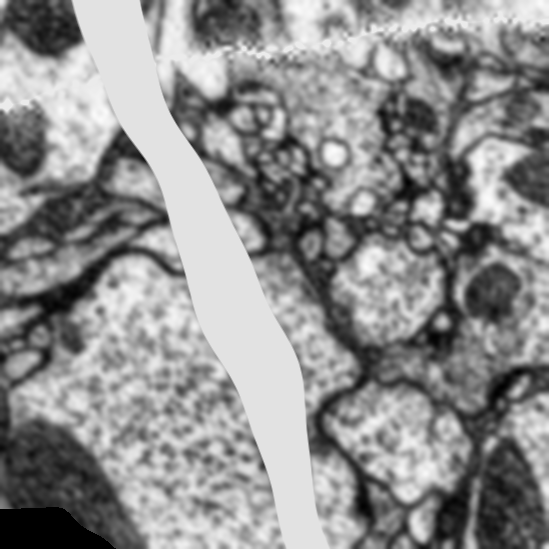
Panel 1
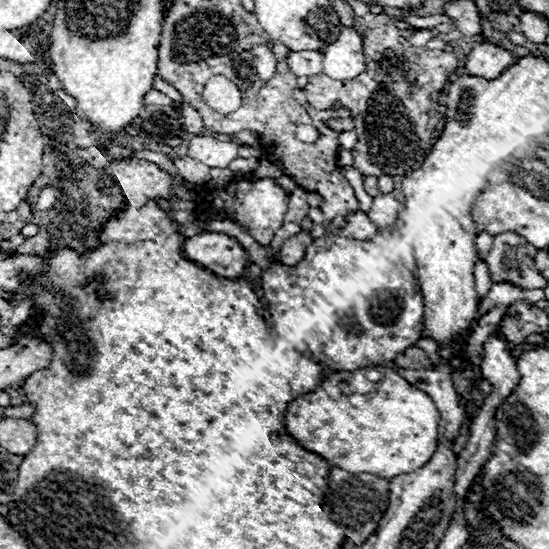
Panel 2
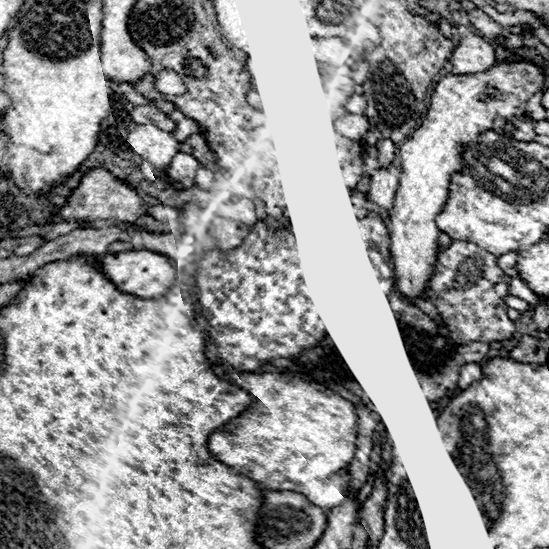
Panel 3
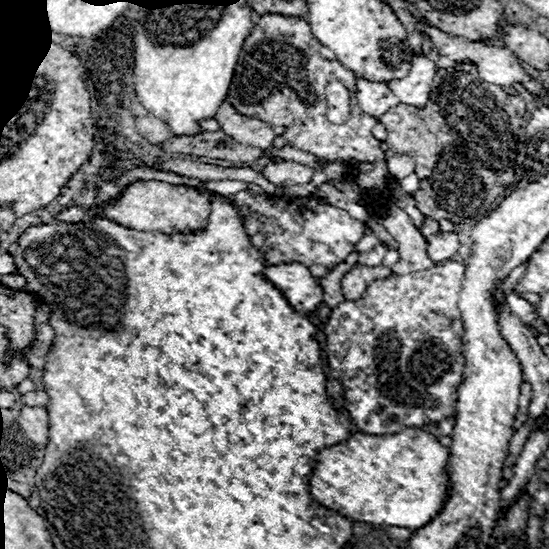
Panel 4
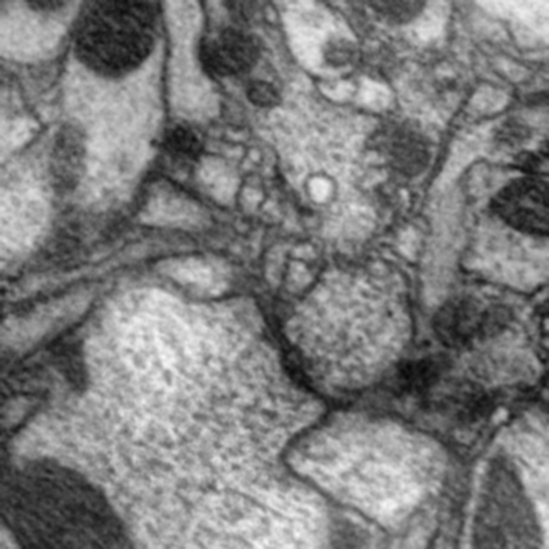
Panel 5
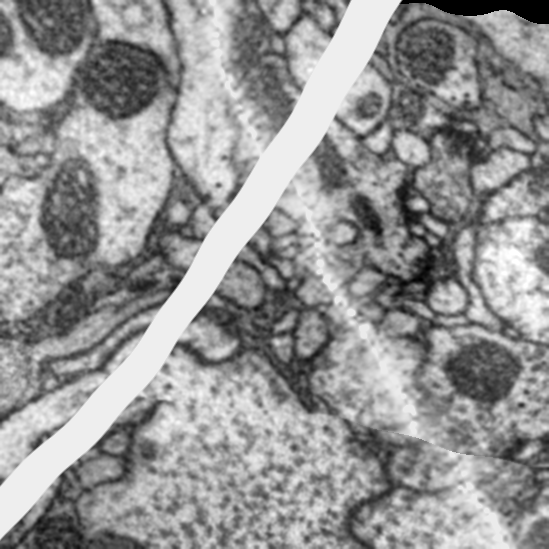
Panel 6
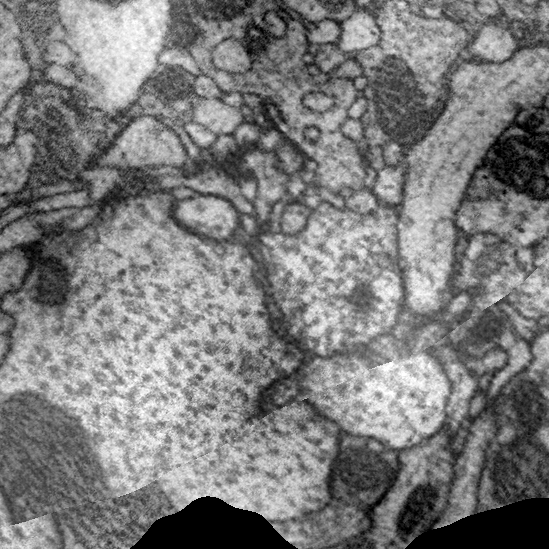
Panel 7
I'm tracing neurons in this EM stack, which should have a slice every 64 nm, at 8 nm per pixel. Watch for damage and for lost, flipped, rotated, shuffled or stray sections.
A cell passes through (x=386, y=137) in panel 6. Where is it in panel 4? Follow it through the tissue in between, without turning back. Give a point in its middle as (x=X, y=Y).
(x=375, y=99)

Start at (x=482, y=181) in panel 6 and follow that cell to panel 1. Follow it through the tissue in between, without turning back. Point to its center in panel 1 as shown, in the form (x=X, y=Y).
(x=485, y=83)

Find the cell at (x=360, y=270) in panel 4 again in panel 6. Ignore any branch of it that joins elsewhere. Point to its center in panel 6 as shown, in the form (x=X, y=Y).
(x=311, y=335)

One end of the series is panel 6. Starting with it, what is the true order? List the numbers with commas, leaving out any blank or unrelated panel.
6, 1, 5, 3, 7, 2, 4

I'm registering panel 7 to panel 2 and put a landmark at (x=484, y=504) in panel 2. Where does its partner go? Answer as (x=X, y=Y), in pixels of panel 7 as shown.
(x=488, y=478)

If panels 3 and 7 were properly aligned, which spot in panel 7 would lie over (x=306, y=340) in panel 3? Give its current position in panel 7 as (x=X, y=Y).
(x=379, y=322)

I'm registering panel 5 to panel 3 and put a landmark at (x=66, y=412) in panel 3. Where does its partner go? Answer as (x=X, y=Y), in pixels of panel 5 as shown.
(x=139, y=420)

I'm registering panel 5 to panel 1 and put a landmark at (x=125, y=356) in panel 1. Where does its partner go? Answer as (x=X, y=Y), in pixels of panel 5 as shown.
(x=138, y=391)

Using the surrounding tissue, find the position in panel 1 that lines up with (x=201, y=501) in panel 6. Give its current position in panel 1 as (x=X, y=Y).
(x=122, y=395)

